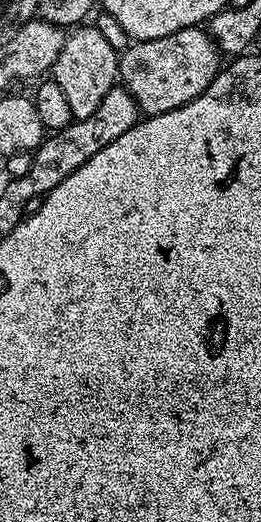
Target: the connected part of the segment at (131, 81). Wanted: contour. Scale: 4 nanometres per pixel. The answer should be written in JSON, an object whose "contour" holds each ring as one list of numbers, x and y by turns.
{"contour":[[202,26,186,27,177,33,169,33,169,37,132,42,118,58,118,78,121,80,122,86,131,92,144,116,169,113,181,105,193,102,215,80,215,76,221,70,221,62,219,63,221,52,215,46,214,39]]}

